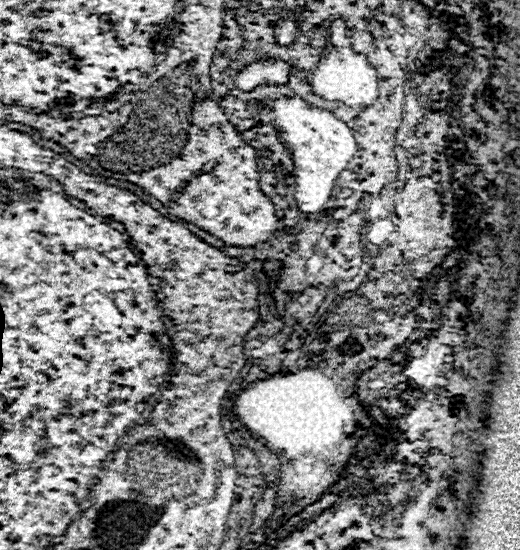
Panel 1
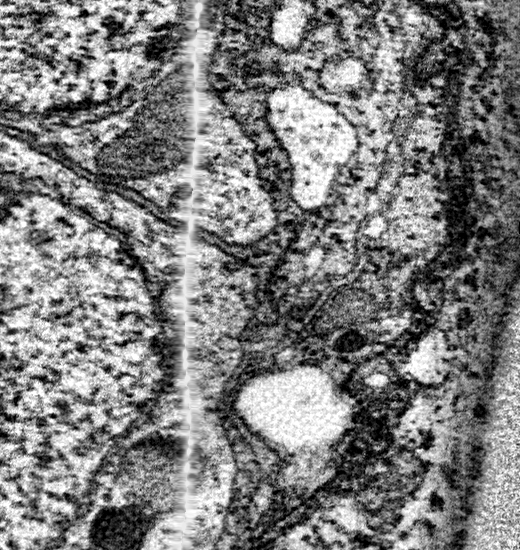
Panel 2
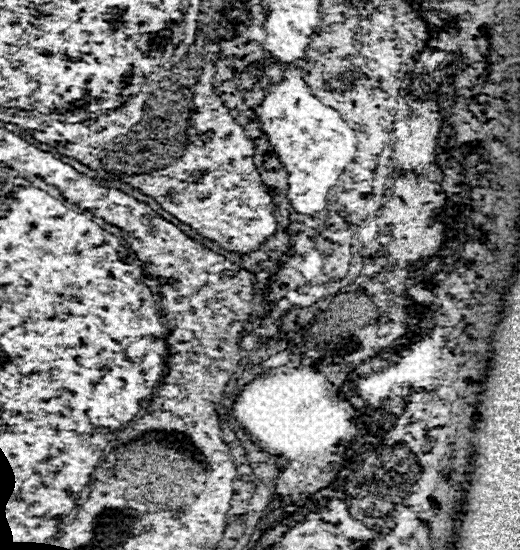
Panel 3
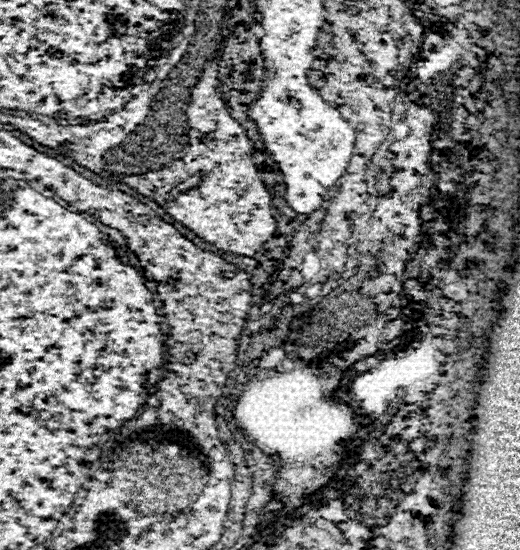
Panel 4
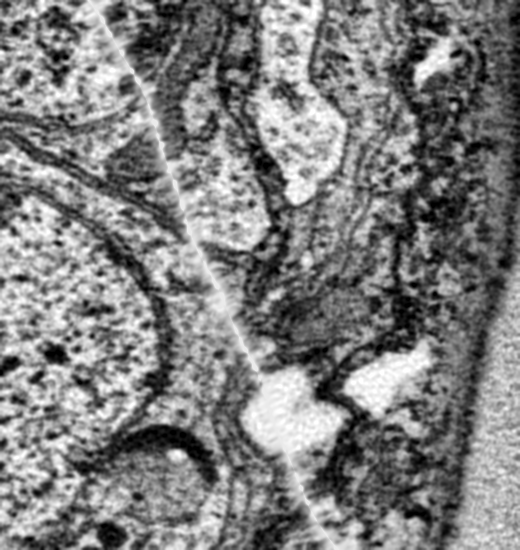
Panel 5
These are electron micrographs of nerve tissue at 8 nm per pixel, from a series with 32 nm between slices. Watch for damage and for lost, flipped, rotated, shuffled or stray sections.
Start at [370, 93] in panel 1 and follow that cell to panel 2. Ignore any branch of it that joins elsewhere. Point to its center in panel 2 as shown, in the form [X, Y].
[347, 76]

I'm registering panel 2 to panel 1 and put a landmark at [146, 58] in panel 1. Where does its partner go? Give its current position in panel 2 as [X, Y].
[146, 63]

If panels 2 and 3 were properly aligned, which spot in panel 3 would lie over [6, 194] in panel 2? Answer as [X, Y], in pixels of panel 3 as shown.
[6, 189]

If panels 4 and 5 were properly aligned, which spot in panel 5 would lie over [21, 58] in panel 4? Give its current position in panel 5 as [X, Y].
[23, 63]

